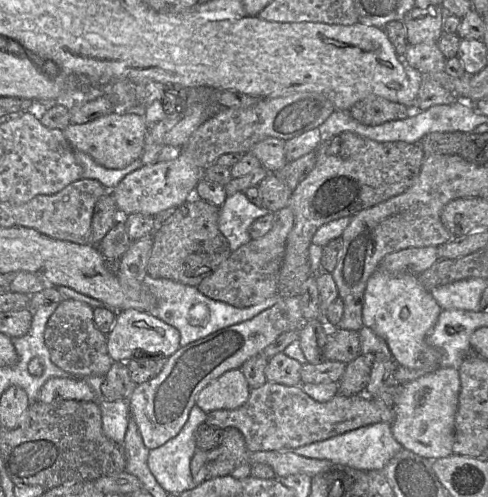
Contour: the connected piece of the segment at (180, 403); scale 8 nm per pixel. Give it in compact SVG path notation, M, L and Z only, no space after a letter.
M282 302L244 322L220 329L202 339L180 347L167 358L162 371L154 378L137 385L128 400L144 445L155 449L174 438L186 423L198 394L224 373L240 369L251 357L262 353L282 333L291 330Z

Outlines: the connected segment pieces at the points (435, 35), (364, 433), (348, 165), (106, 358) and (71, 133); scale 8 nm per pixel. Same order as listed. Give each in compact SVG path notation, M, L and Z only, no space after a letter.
M440 5L414 7L404 17L408 45L437 43L443 33L446 12Z
M376 423L351 430L329 439L298 447L292 450L295 454L319 460L329 460L337 466L351 467L361 471L382 471L386 464L403 447L394 439L391 426L387 423Z
M353 132L324 140L315 151L315 166L294 189L288 205L294 214L294 225L286 239L278 275L277 292L281 298L299 296L302 286L313 275L309 247L319 227L403 193L417 180L426 157L417 144L377 142Z
M65 298L46 324L44 341L52 362L76 378L104 377L114 361L108 354L107 337L96 327L93 308L81 301Z
M116 109L85 124L70 124L62 132L75 151L88 154L97 164L105 168L121 169L140 159L144 152L148 129L144 117Z

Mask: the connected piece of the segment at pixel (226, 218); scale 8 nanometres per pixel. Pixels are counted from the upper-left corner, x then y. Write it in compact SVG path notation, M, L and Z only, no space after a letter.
M244 192L227 196L220 207L218 227L226 237L231 252L252 239L249 234L251 224L268 212L266 208L258 207L250 202Z

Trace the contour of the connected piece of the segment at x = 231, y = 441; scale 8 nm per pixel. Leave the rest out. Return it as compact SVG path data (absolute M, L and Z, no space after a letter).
M233 427L222 430L218 446L206 453L205 466L209 478L230 475L249 454L244 436Z

